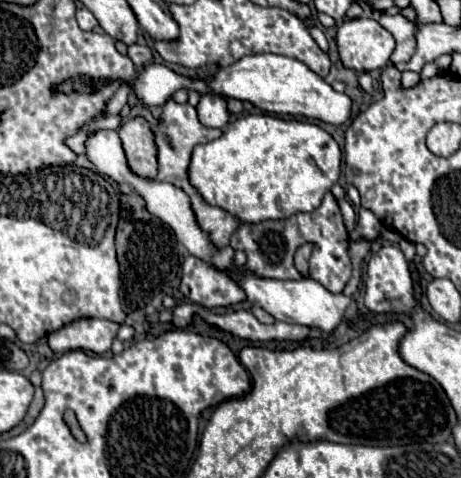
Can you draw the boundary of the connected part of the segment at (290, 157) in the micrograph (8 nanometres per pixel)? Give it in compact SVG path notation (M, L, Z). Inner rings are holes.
M247 115L247 117L241 117L241 119L233 121L233 123L229 123L219 139L211 141L211 143L205 143L205 145L197 145L193 149L191 163L189 163L189 169L187 169L189 183L199 191L203 201L207 205L211 205L211 207L221 207L223 211L237 217L241 223L261 223L261 221L269 221L269 219L287 219L287 217L291 217L295 213L317 209L321 205L323 195L337 183L339 173L341 173L341 151L339 151L339 145L335 143L335 139L327 131L323 131L321 127L311 125L311 123L303 123L303 121L295 121L295 119L293 121L283 121L283 119L269 117L269 115Z

